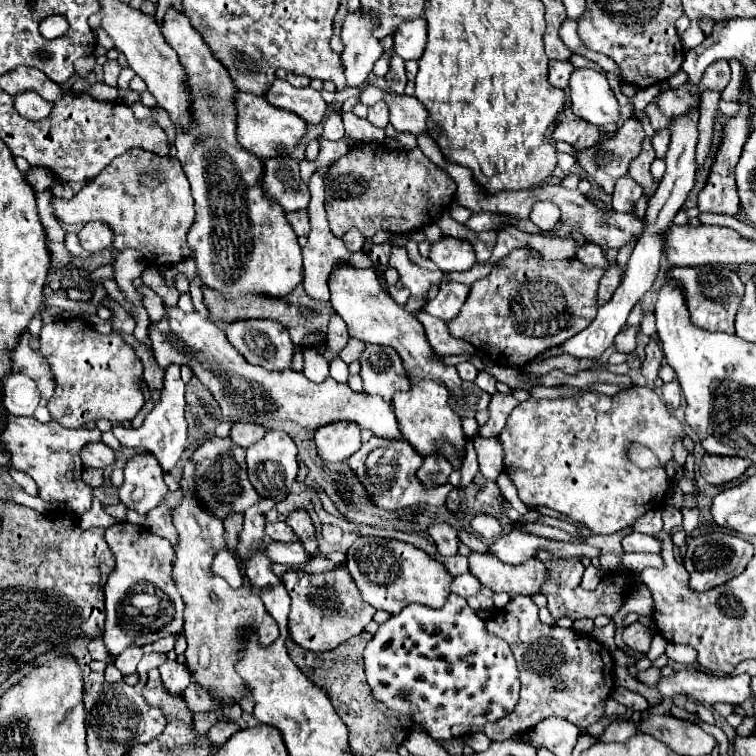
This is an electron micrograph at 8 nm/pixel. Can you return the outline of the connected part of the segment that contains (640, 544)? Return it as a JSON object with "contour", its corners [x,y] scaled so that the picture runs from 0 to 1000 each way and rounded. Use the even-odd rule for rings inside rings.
{"contour":[[[841,702],[823,713],[823,724],[828,731],[873,731],[876,729],[876,721],[868,710],[857,710]]]}

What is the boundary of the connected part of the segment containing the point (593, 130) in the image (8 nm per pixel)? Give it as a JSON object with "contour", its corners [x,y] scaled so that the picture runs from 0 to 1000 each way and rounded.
{"contour":[[[749,139],[735,155],[735,171],[733,171],[730,181],[754,189],[759,197],[778,197],[794,184],[794,171],[767,155],[762,155],[757,149],[757,142]]]}

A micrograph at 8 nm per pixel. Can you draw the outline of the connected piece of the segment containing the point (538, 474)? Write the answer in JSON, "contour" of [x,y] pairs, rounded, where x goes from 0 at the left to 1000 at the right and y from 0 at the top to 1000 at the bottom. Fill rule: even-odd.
{"contour":[[[836,512],[815,520],[812,525],[788,517],[767,517],[762,525],[714,530],[698,528],[675,546],[659,581],[667,591],[669,626],[683,639],[690,665],[701,671],[733,673],[741,681],[770,692],[775,700],[780,700],[780,705],[804,708],[836,697],[844,684],[868,671],[876,671],[889,642],[889,634],[881,626],[881,615],[892,604],[892,589],[905,578],[905,562],[884,544],[865,515]],[[833,586],[854,589],[870,604],[870,618],[841,618],[831,604]]]}

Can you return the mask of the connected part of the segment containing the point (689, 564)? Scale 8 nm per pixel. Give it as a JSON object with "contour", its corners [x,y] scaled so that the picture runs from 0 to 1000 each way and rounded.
{"contour":[[[944,702],[944,705],[931,705],[926,710],[910,713],[910,729],[905,737],[905,750],[913,758],[915,779],[937,782],[937,779],[952,776],[960,769],[966,769],[968,763],[979,761],[995,737],[997,737],[997,724],[989,716],[984,716],[974,708]]]}

